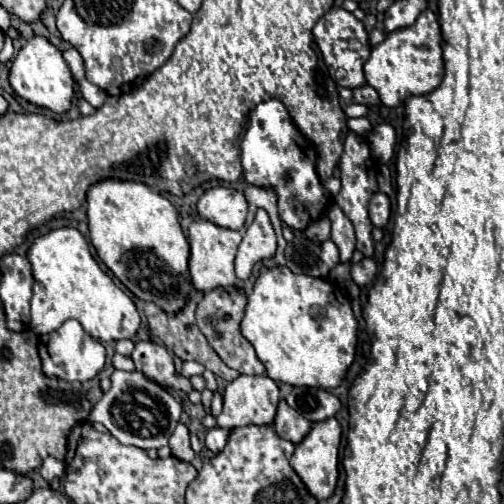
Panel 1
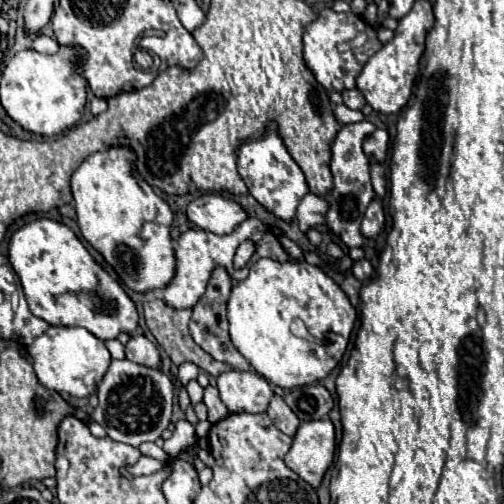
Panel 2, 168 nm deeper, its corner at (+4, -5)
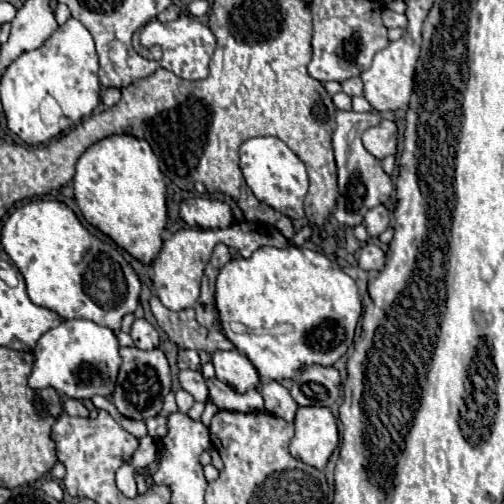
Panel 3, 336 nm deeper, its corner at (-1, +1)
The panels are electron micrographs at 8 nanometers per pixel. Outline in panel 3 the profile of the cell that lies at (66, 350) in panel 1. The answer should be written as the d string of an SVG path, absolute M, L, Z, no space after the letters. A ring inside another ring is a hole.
M63 320L57 328L47 330L35 348L35 366L29 376L31 388L55 388L75 400L91 400L93 396L111 396L121 366L119 340L113 330L91 320Z

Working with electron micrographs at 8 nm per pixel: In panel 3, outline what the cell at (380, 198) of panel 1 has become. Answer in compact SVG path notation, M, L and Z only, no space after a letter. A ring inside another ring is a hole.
M375 206L365 214L365 226L371 238L377 238L389 226L389 212L385 206Z

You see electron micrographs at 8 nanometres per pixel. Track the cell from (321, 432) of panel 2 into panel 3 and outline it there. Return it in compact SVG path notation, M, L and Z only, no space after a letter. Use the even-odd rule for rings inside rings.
M301 406L297 408L293 424L295 436L291 440L291 454L321 470L339 444L337 422L331 410L323 406Z

